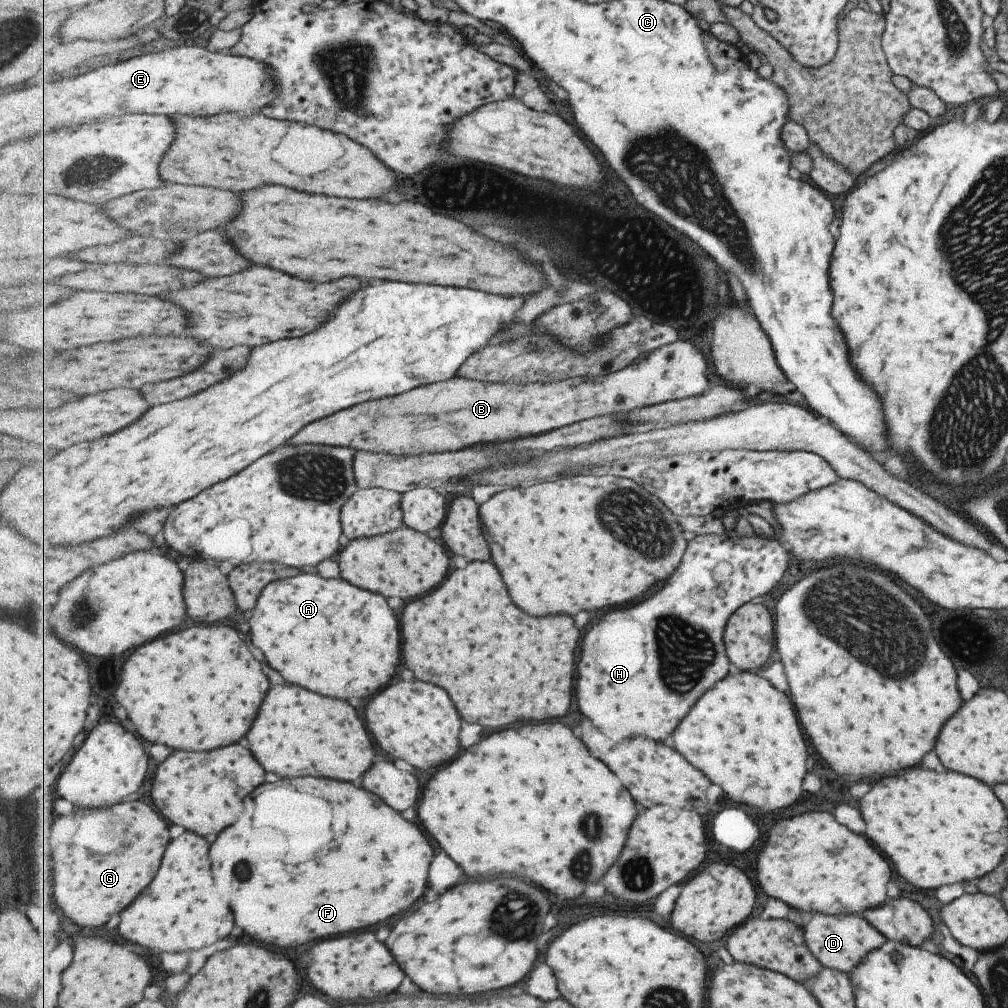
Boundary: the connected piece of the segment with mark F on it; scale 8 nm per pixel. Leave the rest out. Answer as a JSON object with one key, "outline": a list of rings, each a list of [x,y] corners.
{"outline":[[[281,778],[253,792],[243,818],[221,832],[211,856],[221,872],[235,876],[227,892],[231,894],[233,912],[237,912],[237,924],[265,944],[297,948],[309,940],[329,938],[321,934],[345,934],[377,926],[411,908],[425,894],[427,870],[435,854],[419,826],[407,822],[365,788],[329,778]]]}

